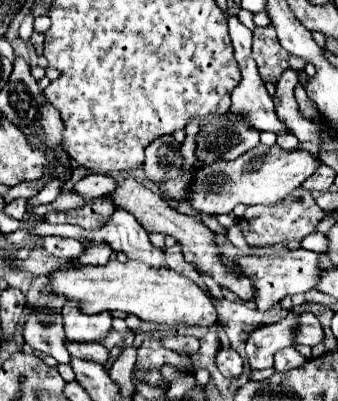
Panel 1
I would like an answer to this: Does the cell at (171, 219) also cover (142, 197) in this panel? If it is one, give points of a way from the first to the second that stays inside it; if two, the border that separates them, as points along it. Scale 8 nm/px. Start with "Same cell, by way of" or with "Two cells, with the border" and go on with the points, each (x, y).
Same cell, by way of (158, 207)

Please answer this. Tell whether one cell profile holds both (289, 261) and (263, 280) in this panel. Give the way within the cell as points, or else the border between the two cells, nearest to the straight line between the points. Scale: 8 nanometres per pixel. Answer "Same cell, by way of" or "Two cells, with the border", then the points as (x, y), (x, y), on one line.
Same cell, by way of (277, 271)

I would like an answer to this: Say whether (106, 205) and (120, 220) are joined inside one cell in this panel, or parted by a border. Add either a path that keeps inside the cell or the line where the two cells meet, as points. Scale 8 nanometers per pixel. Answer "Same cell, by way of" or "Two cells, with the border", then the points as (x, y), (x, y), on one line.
Two cells, with the border (42, 218), (44, 222), (49, 222), (50, 224), (71, 224), (86, 230), (95, 230), (106, 224), (115, 207)

